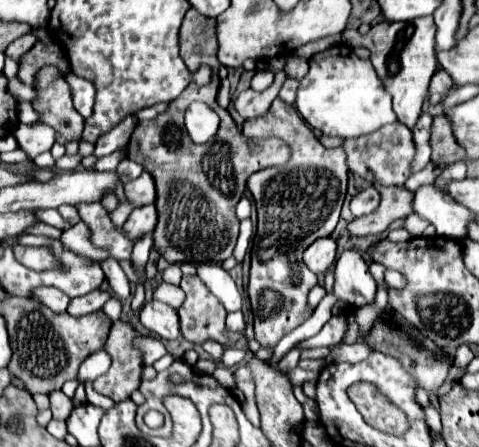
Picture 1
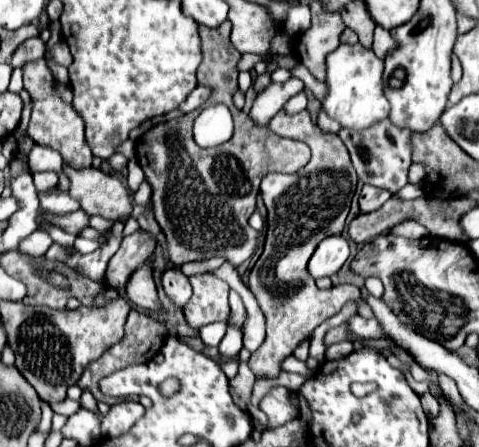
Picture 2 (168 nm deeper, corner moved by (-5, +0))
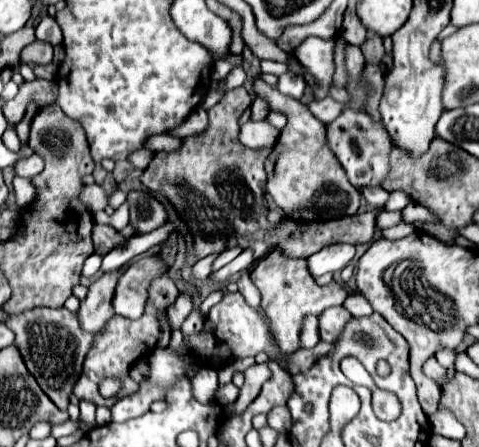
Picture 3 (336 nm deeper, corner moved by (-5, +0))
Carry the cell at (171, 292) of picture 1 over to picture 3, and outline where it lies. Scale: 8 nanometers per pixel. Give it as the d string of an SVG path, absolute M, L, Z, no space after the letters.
M215 253L215 255L207 255L207 257L203 257L201 261L197 261L195 265L193 265L193 277L195 279L205 279L205 277L209 277L211 273L213 273L213 261L219 257L219 253Z

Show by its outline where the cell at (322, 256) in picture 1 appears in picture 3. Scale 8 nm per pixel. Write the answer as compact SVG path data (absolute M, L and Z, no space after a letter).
M335 243L335 245L329 245L329 247L323 247L321 251L313 253L307 263L309 263L309 273L313 277L319 277L323 273L335 273L335 271L341 271L349 265L349 261L353 259L355 255L355 247L353 245L341 245L341 243Z

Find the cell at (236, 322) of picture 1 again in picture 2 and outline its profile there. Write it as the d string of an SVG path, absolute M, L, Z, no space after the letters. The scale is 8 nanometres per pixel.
M229 325L225 337L219 343L219 353L221 355L237 355L241 351L241 327Z

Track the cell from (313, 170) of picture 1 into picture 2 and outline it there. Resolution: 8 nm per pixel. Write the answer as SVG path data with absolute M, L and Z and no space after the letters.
M279 111L271 119L269 129L281 137L307 143L311 149L311 161L297 173L269 173L261 181L261 195L267 207L267 235L263 253L249 273L249 289L253 291L267 319L267 337L249 359L249 367L253 373L281 373L283 359L295 351L299 341L323 321L337 315L349 301L357 303L359 315L373 315L369 305L361 301L359 287L345 283L333 285L331 289L323 291L315 285L315 279L307 271L307 261L319 241L343 231L351 207L357 173L351 165L347 147L337 135L321 133L307 111L301 111L297 115Z

